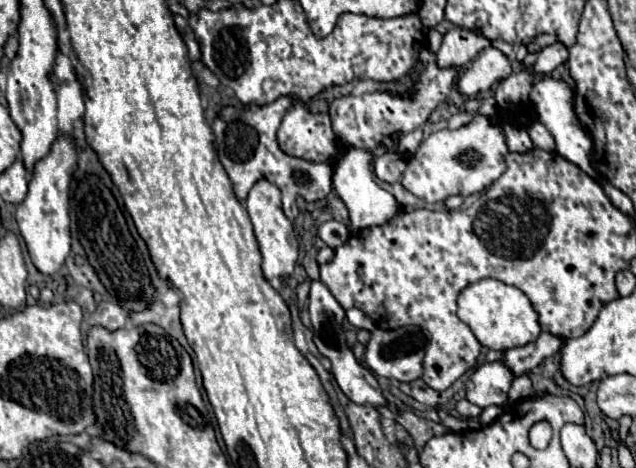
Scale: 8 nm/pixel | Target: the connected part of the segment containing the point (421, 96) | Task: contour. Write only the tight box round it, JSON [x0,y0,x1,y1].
[329,49,457,149]

